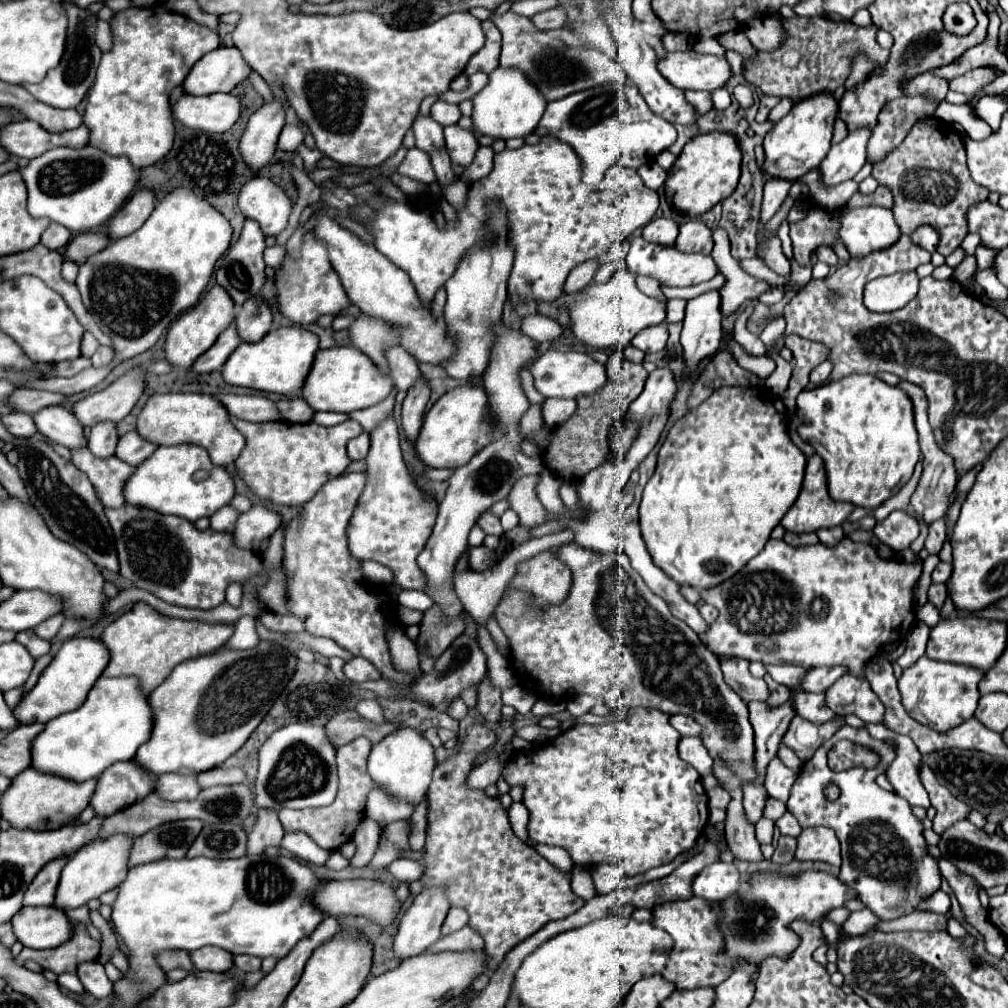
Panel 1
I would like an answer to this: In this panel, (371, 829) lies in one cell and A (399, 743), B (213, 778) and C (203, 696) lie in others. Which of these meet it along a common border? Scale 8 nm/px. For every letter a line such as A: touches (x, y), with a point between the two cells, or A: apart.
A: apart
B: apart
C: apart

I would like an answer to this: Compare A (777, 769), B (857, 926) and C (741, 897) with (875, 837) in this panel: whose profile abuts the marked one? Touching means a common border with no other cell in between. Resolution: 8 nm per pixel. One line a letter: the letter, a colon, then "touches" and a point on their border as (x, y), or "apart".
A: touches (791, 788)
B: touches (874, 913)
C: touches (848, 885)

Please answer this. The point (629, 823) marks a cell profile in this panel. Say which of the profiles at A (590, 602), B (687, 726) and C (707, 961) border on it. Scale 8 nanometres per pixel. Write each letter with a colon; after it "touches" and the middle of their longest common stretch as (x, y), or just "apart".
A: touches (652, 707)
B: touches (674, 727)
C: apart

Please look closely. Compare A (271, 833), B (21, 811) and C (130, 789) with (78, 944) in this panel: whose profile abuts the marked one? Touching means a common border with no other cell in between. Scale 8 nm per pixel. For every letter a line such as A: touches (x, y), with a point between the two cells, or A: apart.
A: apart
B: apart
C: apart

